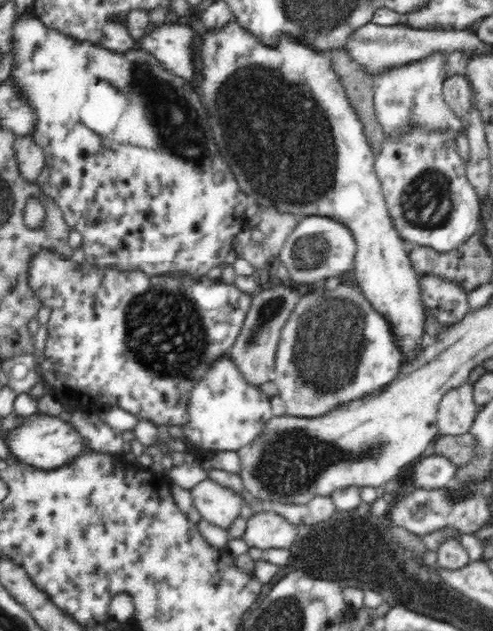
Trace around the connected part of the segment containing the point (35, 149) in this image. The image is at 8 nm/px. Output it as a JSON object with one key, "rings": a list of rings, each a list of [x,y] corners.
{"rings":[[[33,136],[17,140],[17,159],[24,180],[36,183],[46,166],[46,155]]]}

